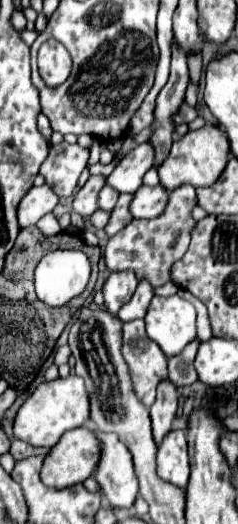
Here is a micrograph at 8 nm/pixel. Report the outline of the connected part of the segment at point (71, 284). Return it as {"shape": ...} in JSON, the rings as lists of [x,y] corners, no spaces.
{"shape":[[[52,251],[36,269],[36,295],[52,307],[80,295],[88,283],[90,262],[82,251]]]}

